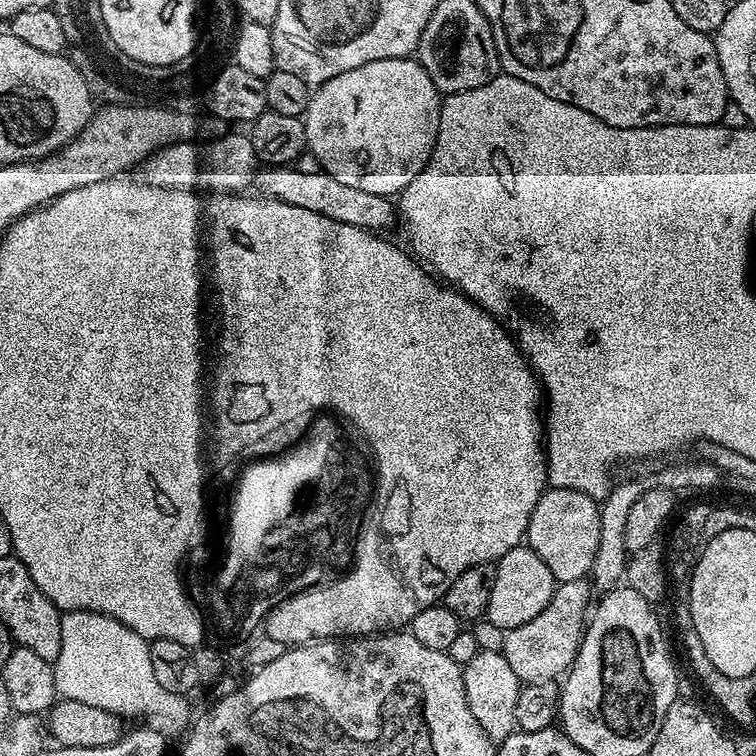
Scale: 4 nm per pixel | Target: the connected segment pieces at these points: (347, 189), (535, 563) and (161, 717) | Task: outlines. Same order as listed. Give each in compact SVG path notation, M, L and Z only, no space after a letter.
M273 165L261 167L253 177L253 187L261 195L269 199L299 206L304 210L320 213L336 222L345 222L350 226L358 226L368 231L382 232L394 220L398 212L395 203L387 196L367 193L366 190L355 189L354 186L343 185L326 171L318 174L303 173L289 165Z
M521 546L510 550L495 561L495 565L494 590L490 590L490 606L486 617L494 626L505 630L517 628L522 626L522 622L530 622L530 618L546 610L546 602L550 602L558 581L534 549Z
M66 612L61 615L62 650L52 665L54 678L58 682L58 692L65 700L86 702L86 706L98 706L121 718L145 716L147 727L161 732L166 738L183 737L190 726L194 712L188 709L188 700L178 694L170 694L158 686L154 679L154 669L150 663L149 641L144 640L134 630L122 626L114 618L97 612Z

